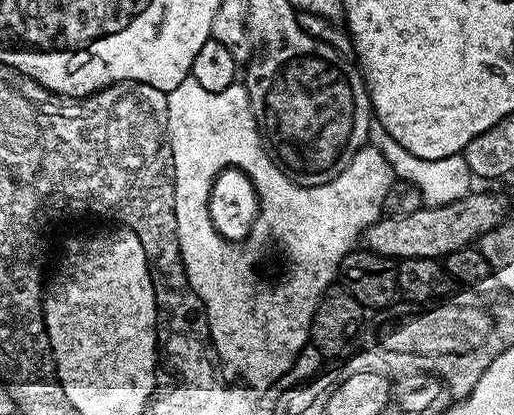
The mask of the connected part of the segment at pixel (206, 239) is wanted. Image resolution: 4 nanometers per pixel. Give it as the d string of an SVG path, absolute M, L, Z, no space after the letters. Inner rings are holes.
M190 76L190 77L188 77L188 78L187 78L187 79L186 79L186 80L182 80L182 84L178 84L178 88L174 88L174 89L173 89L173 90L169 90L169 91L167 91L167 95L168 95L168 143L169 143L169 144L170 144L170 148L171 148L171 149L172 149L172 183L173 183L173 184L174 184L174 220L175 220L175 221L176 221L176 235L177 235L177 236L178 236L178 248L179 248L179 249L180 249L180 255L181 255L181 256L182 256L182 264L183 264L183 265L184 265L184 271L185 271L185 272L186 272L186 276L187 276L187 277L188 277L188 283L189 283L189 284L190 284L190 288L191 288L191 289L192 289L192 291L194 291L194 292L195 292L195 293L196 293L196 295L198 295L198 296L199 296L199 298L200 298L200 305L201 305L201 307L202 307L202 314L203 314L203 317L205 317L205 316L206 316L206 317L208 317L208 330L209 330L209 332L210 332L210 333L212 333L212 342L213 342L213 344L214 344L214 345L216 345L216 350L217 350L217 352L218 352L218 353L220 353L220 358L221 358L221 359L220 359L220 358L219 358L219 361L220 361L220 362L221 362L221 363L223 363L223 362L222 362L222 361L224 361L224 362L225 362L225 364L226 364L226 365L228 365L228 366L233 366L233 368L234 368L234 369L236 369L236 370L237 370L237 372L238 372L238 373L240 373L240 374L241 374L241 376L242 376L242 377L244 377L244 378L245 378L245 380L244 380L244 379L243 379L243 381L244 381L244 382L245 382L245 383L247 383L247 385L248 385L248 386L249 386L249 387L252 387L252 386L269 386L269 387L271 387L271 386L272 386L272 385L273 385L273 384L275 384L275 383L276 383L276 382L277 382L277 381L278 381L278 380L279 380L279 378L280 378L280 377L282 377L282 375L283 375L283 374L284 374L284 373L286 373L286 372L287 372L287 370L289 370L289 369L290 369L290 368L291 368L291 366L292 366L292 365L293 365L293 364L294 364L294 362L295 362L295 358L296 358L296 357L297 357L297 356L298 356L298 354L299 354L299 353L300 353L300 350L301 350L301 349L303 349L303 347L304 347L304 346L307 346L307 344L309 344L309 342L310 342L310 335L309 335L309 326L311 326L311 324L312 324L312 319L313 319L313 318L314 318L314 317L315 317L315 315L316 315L316 310L317 310L317 307L318 307L318 306L319 306L319 305L320 305L320 303L321 303L321 301L322 301L322 299L323 299L323 298L324 298L324 297L325 297L325 294L326 294L326 291L327 291L327 290L328 290L328 289L329 289L329 287L331 287L331 286L332 286L332 285L330 285L330 284L331 284L331 282L332 282L332 281L334 281L334 280L335 280L335 281L337 281L337 278L338 278L338 271L339 271L339 268L340 268L340 262L341 262L341 261L342 261L342 259L344 259L344 257L346 257L346 255L348 255L348 254L351 254L351 253L352 253L352 251L353 251L353 249L354 249L354 247L355 247L355 246L356 246L356 245L357 245L357 243L359 243L359 242L360 242L360 241L361 241L361 238L362 238L362 235L363 235L363 233L364 233L364 230L366 230L366 229L368 229L368 228L370 228L370 226L371 226L371 225L374 225L374 224L375 224L375 222L376 222L376 221L378 221L378 220L379 220L379 219L380 219L380 218L381 218L381 217L382 217L382 215L383 215L383 214L384 214L384 208L383 208L383 201L384 201L384 199L385 199L385 197L386 197L386 192L388 192L388 191L390 191L390 188L391 188L391 186L392 186L392 183L393 183L393 181L394 181L394 175L393 175L393 172L392 172L392 170L391 170L391 168L390 168L390 164L388 164L388 163L387 163L387 162L386 162L386 159L385 159L385 157L384 157L384 156L382 156L382 154L381 154L381 152L378 152L378 149L376 149L376 148L374 148L374 147L372 147L372 146L370 146L370 145L369 145L369 144L366 144L366 145L364 145L364 146L363 146L363 148L361 148L361 149L360 149L360 151L358 151L358 153L356 153L356 155L354 155L354 157L353 157L353 158L352 158L352 159L351 159L351 160L350 160L350 164L346 164L346 168L345 168L345 169L344 169L344 171L342 171L342 172L341 172L341 173L340 173L340 174L339 174L339 175L338 175L338 176L334 176L334 180L330 180L330 181L329 181L329 182L327 182L327 183L326 183L326 184L318 184L318 185L317 185L317 186L303 186L303 185L302 185L302 184L298 184L298 183L297 183L297 182L295 182L295 181L294 181L294 180L290 180L290 179L289 179L289 178L288 178L288 177L287 177L287 176L286 176L286 175L285 175L285 174L284 174L284 173L283 173L283 172L281 172L281 170L280 170L280 167L279 167L279 166L277 166L277 165L276 165L276 162L275 162L275 161L274 161L274 159L273 159L273 158L272 158L272 157L270 157L270 155L269 155L269 154L268 154L268 152L267 152L267 150L265 150L265 148L264 148L264 143L263 143L263 141L262 141L262 139L261 139L261 137L260 137L260 129L258 129L258 128L257 128L257 126L256 126L256 121L255 121L255 120L254 120L254 116L253 116L253 115L252 115L252 105L251 105L251 104L250 104L250 96L249 96L249 95L248 95L248 89L247 89L247 88L246 88L246 87L244 87L244 86L243 86L243 84L233 84L233 85L231 85L231 86L227 86L227 87L226 87L226 88L222 88L222 92L210 92L210 91L209 91L209 90L207 90L207 89L206 89L206 88L202 88L202 84L198 84L198 83L197 83L197 82L195 82L195 81L194 81L194 79L193 79L193 78L191 78L191 76ZM235 206L236 206L236 218L237 218L237 220L238 220L238 221L240 221L240 226L235 226L235 222L236 222L236 218L235 218L235 216L234 216L234 215L232 215L232 214L228 214L228 213L230 213L230 212L231 212L231 210L232 210L232 209L234 209L234 208L235 208ZM267 266L269 266L269 268L270 268L270 269L272 269L272 270L276 270L276 269L278 269L278 268L279 268L279 266L280 266L280 278L281 278L281 280L282 280L282 281L284 281L284 282L276 282L276 283L274 283L274 284L273 284L273 286L271 286L271 284L270 284L270 283L268 283L268 282L256 282L256 278L260 278L260 277L262 277L262 276L263 276L263 274L264 274L264 269L266 269L266 268L267 268Z

